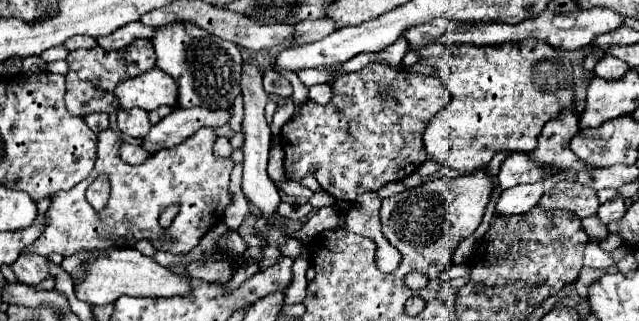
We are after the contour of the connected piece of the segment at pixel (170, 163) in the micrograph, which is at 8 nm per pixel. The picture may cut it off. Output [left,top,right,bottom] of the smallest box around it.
[25,127,233,257]

